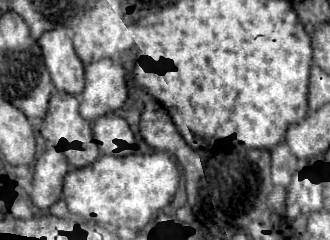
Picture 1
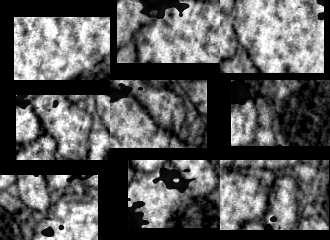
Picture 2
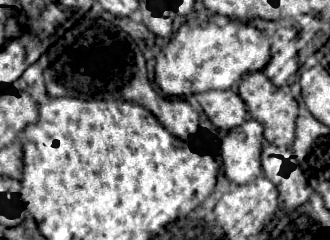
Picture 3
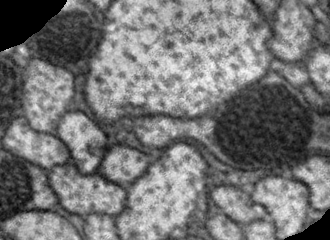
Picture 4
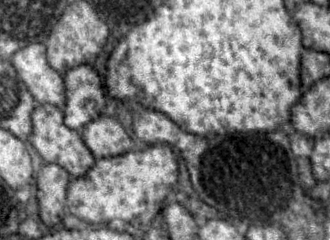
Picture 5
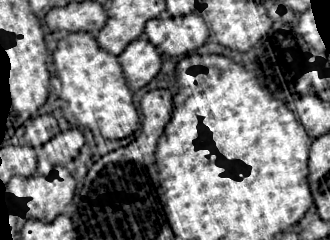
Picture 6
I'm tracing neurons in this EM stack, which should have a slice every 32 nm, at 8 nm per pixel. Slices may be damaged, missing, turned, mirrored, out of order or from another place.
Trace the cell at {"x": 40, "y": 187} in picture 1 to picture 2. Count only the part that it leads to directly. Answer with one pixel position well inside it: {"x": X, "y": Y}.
{"x": 281, "y": 218}

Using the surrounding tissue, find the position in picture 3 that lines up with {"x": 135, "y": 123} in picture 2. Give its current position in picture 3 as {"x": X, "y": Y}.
{"x": 149, "y": 135}

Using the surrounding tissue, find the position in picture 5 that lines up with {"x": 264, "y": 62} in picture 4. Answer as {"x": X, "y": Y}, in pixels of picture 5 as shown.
{"x": 279, "y": 120}

